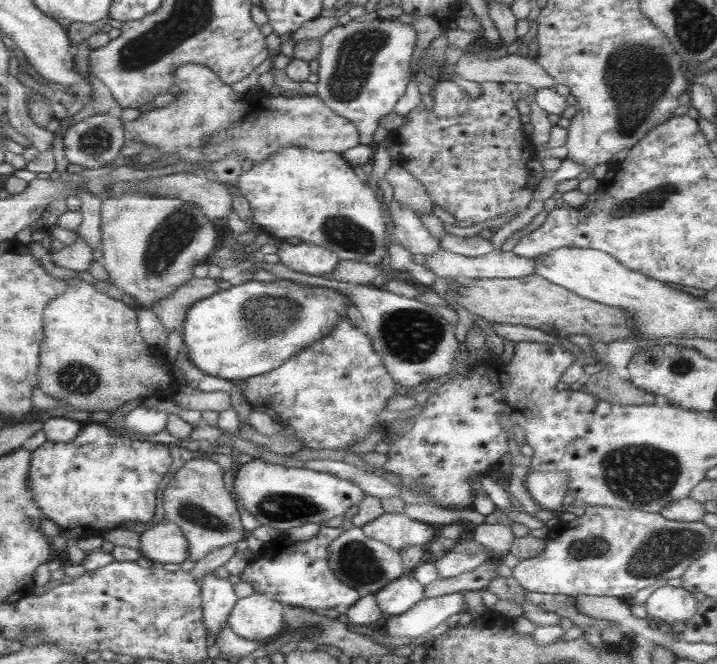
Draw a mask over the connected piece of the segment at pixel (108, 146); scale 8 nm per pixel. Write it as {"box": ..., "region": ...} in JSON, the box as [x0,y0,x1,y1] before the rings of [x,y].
{"box":[62,114,124,168],"region":[[[96,114],[72,124],[62,134],[64,155],[70,168],[82,165],[83,168],[97,168],[109,164],[123,146],[124,125],[119,115]]]}

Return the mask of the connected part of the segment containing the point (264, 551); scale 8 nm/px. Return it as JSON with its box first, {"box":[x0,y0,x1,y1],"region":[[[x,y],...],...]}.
{"box":[238,522,359,612],"region":[[[336,522],[322,526],[315,537],[295,543],[282,532],[274,542],[267,541],[261,545],[259,556],[253,558],[238,577],[240,581],[248,582],[255,592],[267,595],[282,605],[310,608],[318,612],[323,612],[327,608],[337,608],[337,606],[350,607],[359,597],[357,591],[341,584],[333,577],[327,564],[327,546],[343,531]]]}

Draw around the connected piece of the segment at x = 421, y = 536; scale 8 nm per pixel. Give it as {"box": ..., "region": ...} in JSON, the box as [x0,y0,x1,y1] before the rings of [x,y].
{"box":[362,513,437,551],"region":[[[383,513],[366,522],[362,533],[377,542],[400,551],[407,546],[423,546],[436,538],[437,527],[428,523],[411,520],[401,513]]]}

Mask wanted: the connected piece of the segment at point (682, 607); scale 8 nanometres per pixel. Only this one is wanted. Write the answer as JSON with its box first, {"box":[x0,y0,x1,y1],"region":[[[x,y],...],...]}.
{"box":[645,586,697,624],"region":[[[658,586],[645,600],[646,614],[652,616],[653,623],[673,624],[673,622],[685,622],[696,609],[697,599],[689,591],[681,587]]]}

